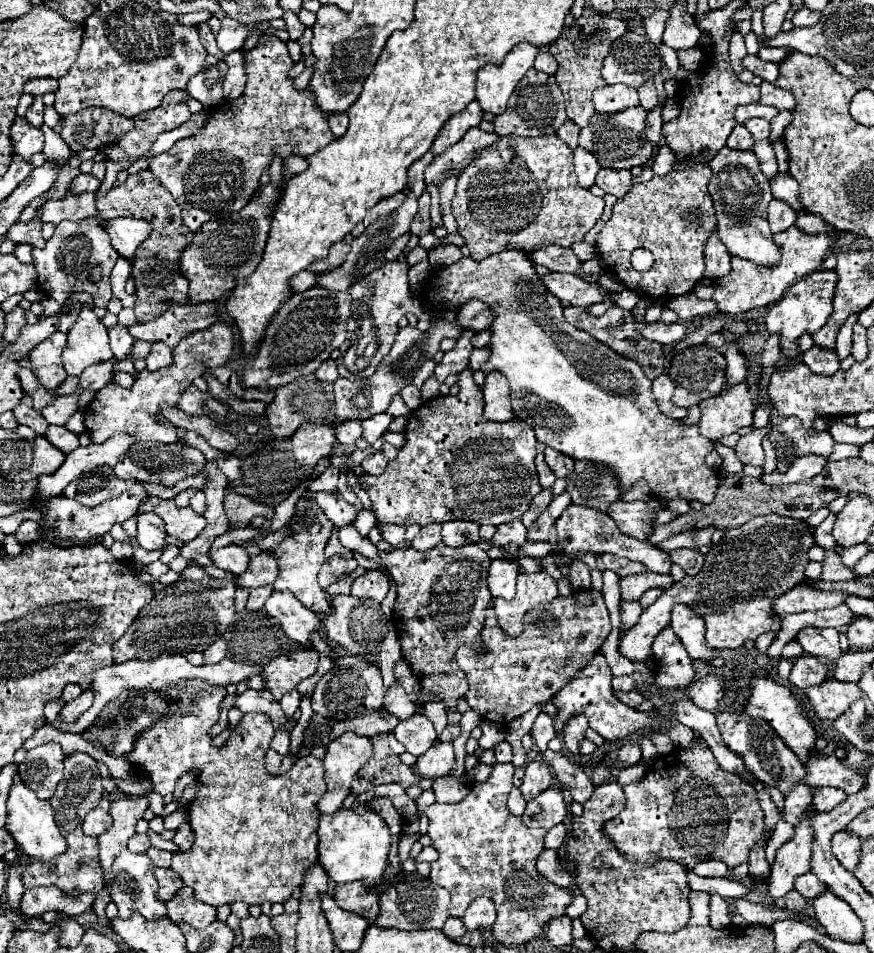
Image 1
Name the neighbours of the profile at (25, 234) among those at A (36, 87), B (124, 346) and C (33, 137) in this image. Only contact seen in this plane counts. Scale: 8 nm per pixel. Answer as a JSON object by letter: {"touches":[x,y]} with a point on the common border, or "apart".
{"A":"apart","B":"apart","C":"apart"}

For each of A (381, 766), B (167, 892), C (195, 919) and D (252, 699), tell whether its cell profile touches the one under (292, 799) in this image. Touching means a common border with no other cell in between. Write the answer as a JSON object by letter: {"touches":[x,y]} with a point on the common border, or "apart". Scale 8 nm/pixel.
{"A":"apart","B":{"touches":[178,875]},"C":{"touches":[197,899]},"D":{"touches":[266,715]}}

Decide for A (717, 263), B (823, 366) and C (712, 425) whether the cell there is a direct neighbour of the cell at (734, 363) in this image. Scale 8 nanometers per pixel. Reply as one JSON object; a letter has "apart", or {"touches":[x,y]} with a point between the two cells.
{"A":"apart","B":"apart","C":{"touches":[734,383]}}

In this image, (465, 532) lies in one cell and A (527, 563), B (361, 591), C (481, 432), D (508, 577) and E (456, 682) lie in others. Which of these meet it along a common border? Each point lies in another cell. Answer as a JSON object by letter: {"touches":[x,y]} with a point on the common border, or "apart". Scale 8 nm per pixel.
{"A":"apart","B":"apart","C":{"touches":[462,518]},"D":"apart","E":{"touches":[457,547]}}

